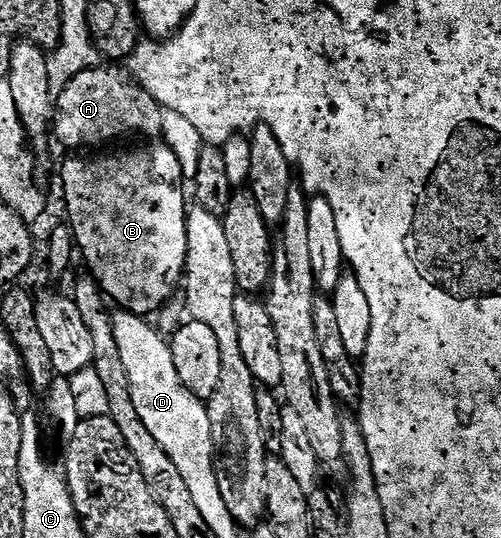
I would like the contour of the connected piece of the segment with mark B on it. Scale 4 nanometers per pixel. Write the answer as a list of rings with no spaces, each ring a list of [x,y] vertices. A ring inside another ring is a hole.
[[[157,144],[137,150],[127,150],[109,156],[97,158],[71,158],[61,170],[61,182],[65,204],[69,214],[69,227],[72,231],[76,247],[81,252],[89,266],[88,271],[99,281],[99,286],[104,293],[112,300],[116,300],[119,306],[135,315],[149,316],[149,313],[159,309],[173,294],[178,282],[182,281],[186,271],[187,263],[187,202],[185,202],[185,190],[183,188],[183,166],[176,152],[163,145]]]

